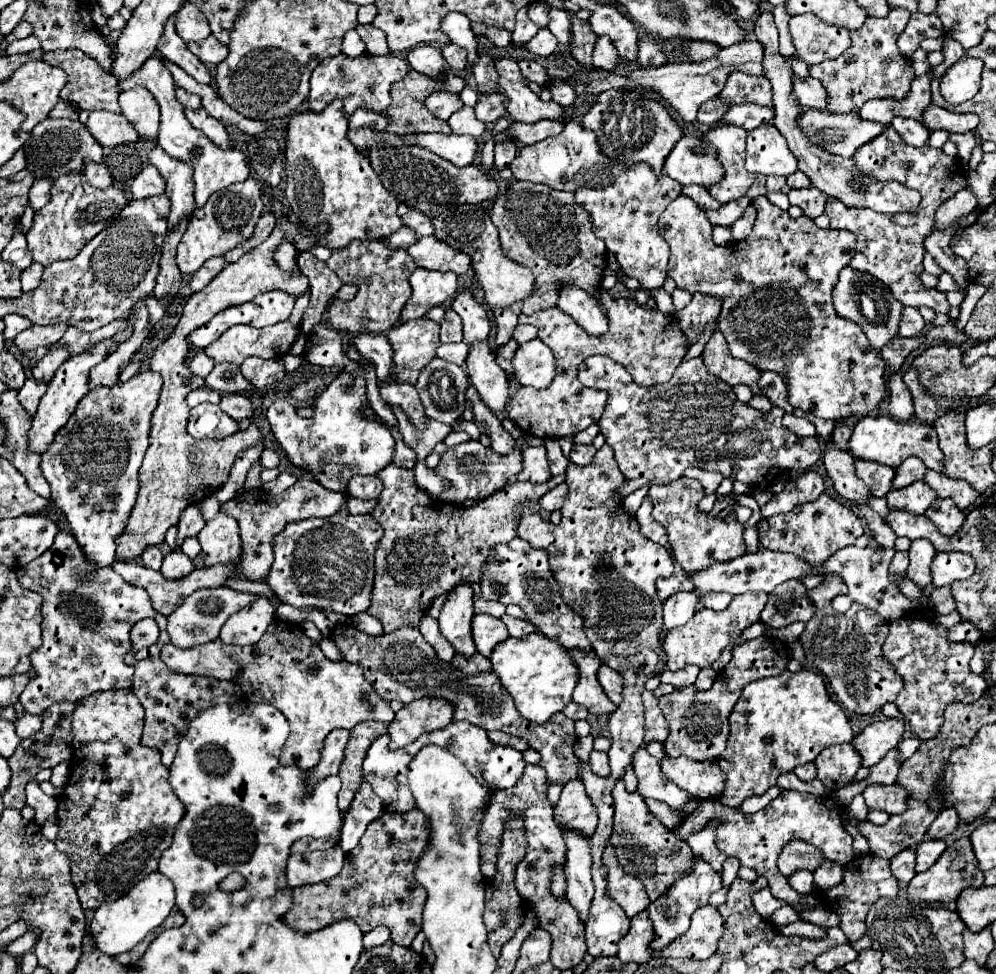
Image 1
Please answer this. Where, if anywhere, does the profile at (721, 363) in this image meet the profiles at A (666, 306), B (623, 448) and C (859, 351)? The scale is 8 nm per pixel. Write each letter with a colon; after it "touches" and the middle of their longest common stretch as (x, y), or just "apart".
A: apart
B: touches (714, 374)
C: touches (735, 356)

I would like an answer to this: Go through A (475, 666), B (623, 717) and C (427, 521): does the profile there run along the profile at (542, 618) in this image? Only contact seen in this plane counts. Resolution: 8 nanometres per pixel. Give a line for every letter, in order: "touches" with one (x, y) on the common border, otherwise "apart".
A: apart
B: touches (558, 588)
C: touches (490, 555)

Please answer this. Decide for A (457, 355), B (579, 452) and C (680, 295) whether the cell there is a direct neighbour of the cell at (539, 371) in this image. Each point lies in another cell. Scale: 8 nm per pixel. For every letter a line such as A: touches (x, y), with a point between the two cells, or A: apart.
A: apart
B: apart
C: apart

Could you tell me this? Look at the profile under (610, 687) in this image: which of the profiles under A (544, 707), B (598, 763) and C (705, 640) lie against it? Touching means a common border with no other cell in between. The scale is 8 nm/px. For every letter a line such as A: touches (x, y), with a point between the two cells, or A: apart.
A: apart
B: apart
C: apart

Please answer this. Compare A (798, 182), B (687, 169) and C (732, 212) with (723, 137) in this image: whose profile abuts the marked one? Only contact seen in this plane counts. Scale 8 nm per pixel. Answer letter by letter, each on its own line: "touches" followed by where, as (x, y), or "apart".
A: apart
B: touches (717, 159)
C: touches (734, 200)

